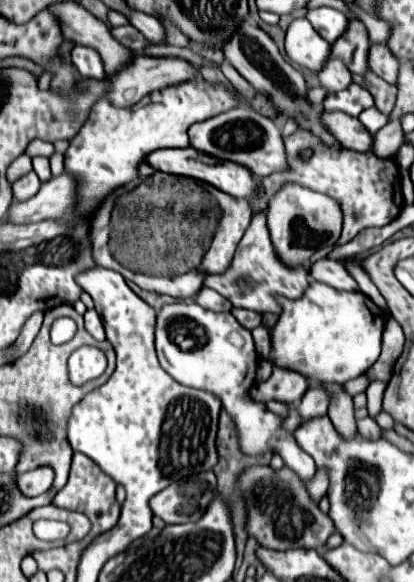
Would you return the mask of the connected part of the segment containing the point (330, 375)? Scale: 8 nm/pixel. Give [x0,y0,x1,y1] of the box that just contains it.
[272,281,384,383]

